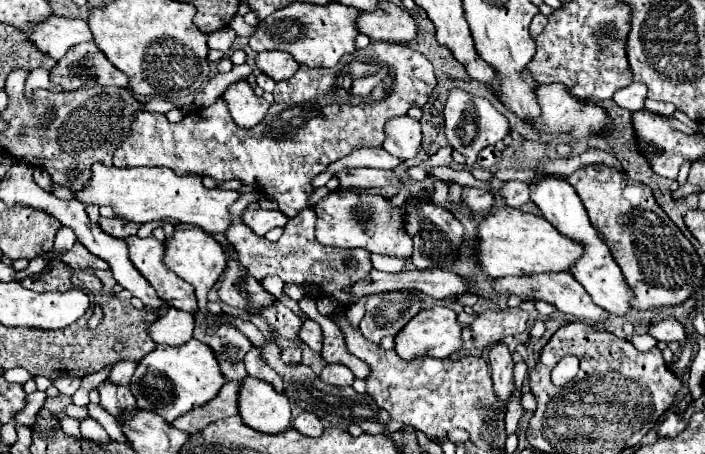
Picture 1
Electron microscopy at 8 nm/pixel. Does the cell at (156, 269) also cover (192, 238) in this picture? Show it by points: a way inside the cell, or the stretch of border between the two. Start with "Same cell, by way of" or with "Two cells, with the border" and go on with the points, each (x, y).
Two cells, with the border (166, 244), (164, 262), (182, 280), (193, 284), (197, 299), (199, 300), (200, 313)

